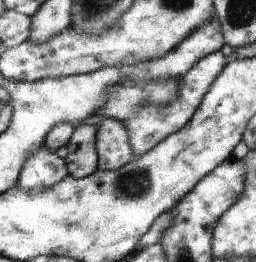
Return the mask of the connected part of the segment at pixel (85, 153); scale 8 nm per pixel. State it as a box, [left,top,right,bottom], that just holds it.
[65,124,99,179]

